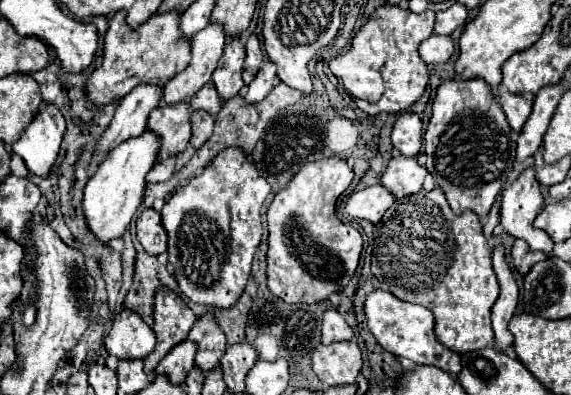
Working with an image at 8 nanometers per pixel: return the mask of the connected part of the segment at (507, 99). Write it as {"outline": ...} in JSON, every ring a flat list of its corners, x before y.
{"outline":[[503,90,501,96,499,96,499,100,501,100,501,108,503,108,505,116,507,116,509,126,513,128,515,134,519,134,521,128,523,128,523,124,525,124,525,120,531,114,535,96,529,94,529,92,525,92,525,94,511,94,511,92]]}

